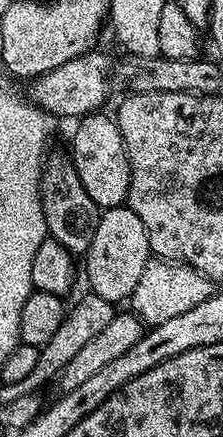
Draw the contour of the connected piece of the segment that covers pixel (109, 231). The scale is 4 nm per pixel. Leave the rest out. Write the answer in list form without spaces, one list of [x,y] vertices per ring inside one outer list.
[[[127,206],[104,209],[91,238],[91,246],[83,253],[83,276],[89,279],[88,291],[115,306],[120,305],[120,300],[128,301],[150,259],[149,235],[143,222],[139,222],[139,214]]]

